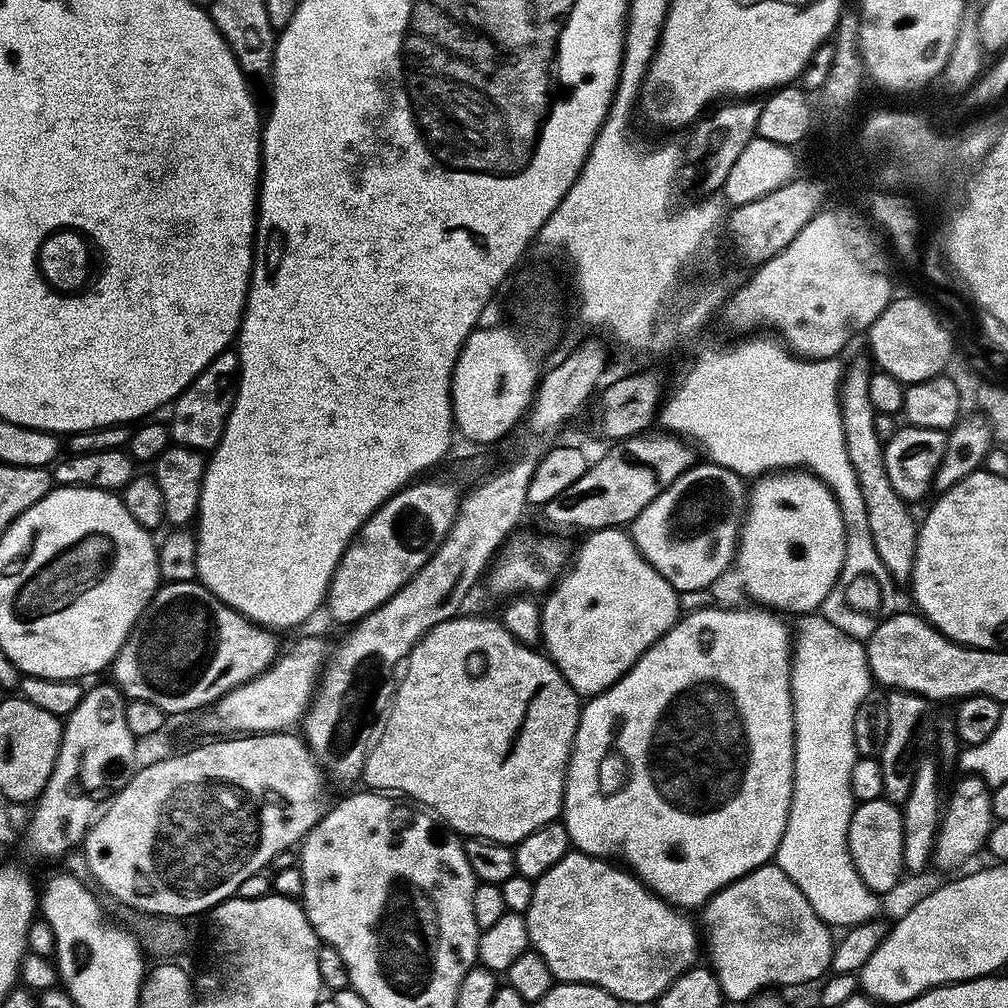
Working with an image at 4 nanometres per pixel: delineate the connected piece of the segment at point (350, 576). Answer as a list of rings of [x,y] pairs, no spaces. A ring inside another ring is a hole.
[[[446,481],[416,482],[397,492],[380,509],[368,519],[353,545],[344,555],[340,569],[332,580],[332,589],[328,591],[326,601],[327,611],[332,611],[332,616],[340,624],[352,626],[370,613],[378,610],[388,600],[400,593],[404,587],[436,556],[436,551],[444,544],[445,538],[450,534],[456,519],[460,514],[462,492]]]

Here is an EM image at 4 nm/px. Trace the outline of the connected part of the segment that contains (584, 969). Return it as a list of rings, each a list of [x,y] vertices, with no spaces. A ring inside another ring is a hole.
[[[579,850],[569,851],[545,876],[535,881],[532,905],[526,911],[531,947],[539,953],[557,981],[595,984],[597,988],[619,994],[625,1001],[628,999],[636,1004],[652,1004],[680,976],[694,968],[696,955],[700,950],[702,952],[701,933],[700,936],[696,933],[695,926],[684,917],[687,915],[669,908],[667,903],[653,899],[635,875],[627,871],[624,873],[622,869],[604,860],[595,860],[594,857]]]

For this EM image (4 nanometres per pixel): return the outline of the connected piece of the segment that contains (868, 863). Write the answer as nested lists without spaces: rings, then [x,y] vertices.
[[[877,798],[860,804],[856,813],[858,818],[850,822],[848,849],[856,869],[864,879],[864,885],[877,894],[885,894],[896,884],[904,867],[904,850],[908,842],[908,834],[904,830],[904,813],[899,803],[888,798]]]

